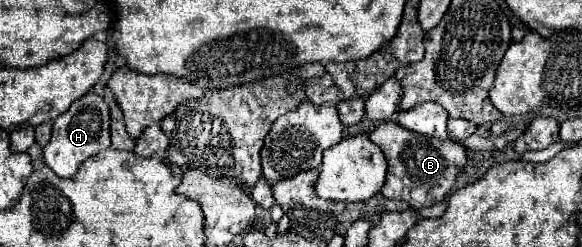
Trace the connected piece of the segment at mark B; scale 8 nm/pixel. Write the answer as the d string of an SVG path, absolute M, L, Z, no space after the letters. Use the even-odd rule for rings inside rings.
M395 121L381 123L377 129L367 133L375 145L381 147L381 151L387 157L387 181L381 189L383 197L387 199L403 199L407 201L413 209L425 209L431 207L449 195L449 191L455 185L457 173L463 169L467 157L465 157L465 147L459 145L457 141L441 141L435 137L425 137L419 133L413 133L405 127L401 127ZM419 189L423 191L423 197L419 197Z

